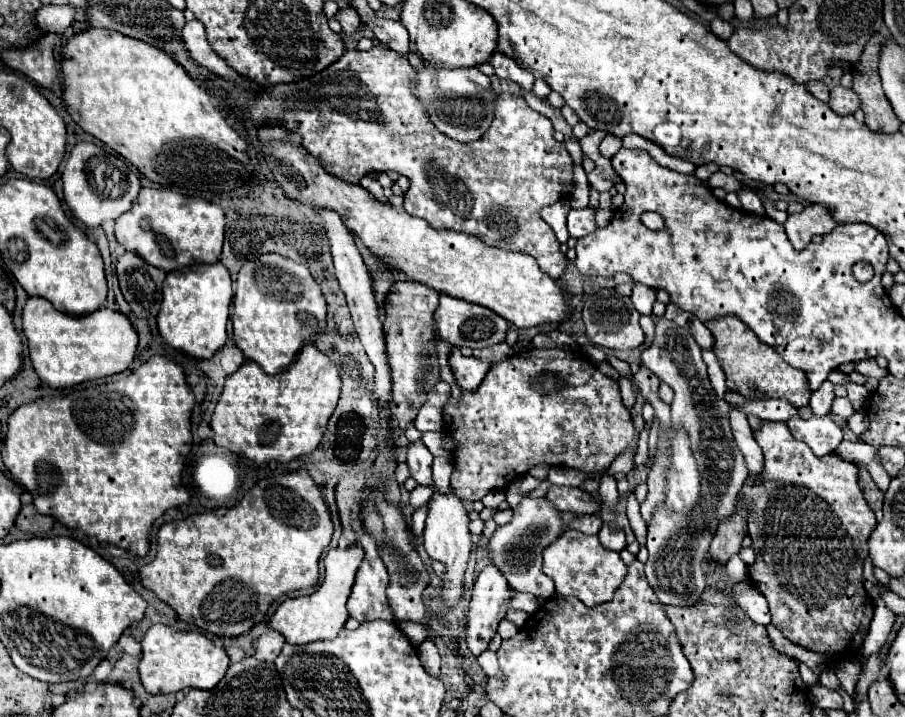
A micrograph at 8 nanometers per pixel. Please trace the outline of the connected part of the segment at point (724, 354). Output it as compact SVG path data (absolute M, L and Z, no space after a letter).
M725 316L713 322L705 322L715 338L713 352L719 358L719 364L727 376L727 388L737 390L743 398L783 398L795 408L807 406L811 398L809 382L803 370L787 364L771 346L763 344L739 318Z

